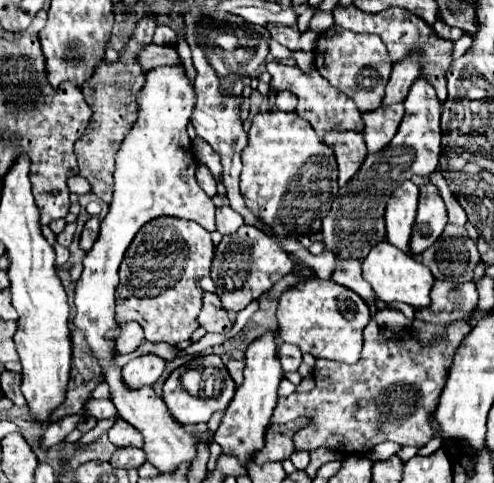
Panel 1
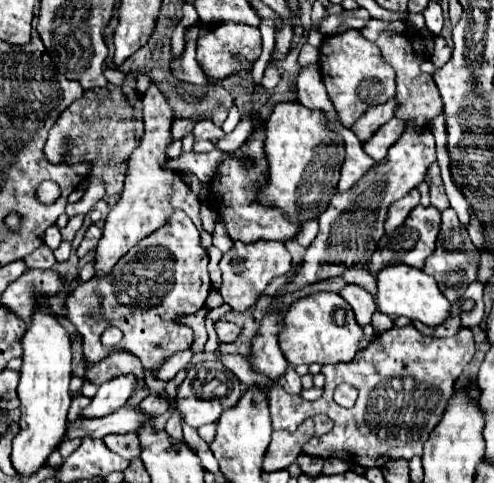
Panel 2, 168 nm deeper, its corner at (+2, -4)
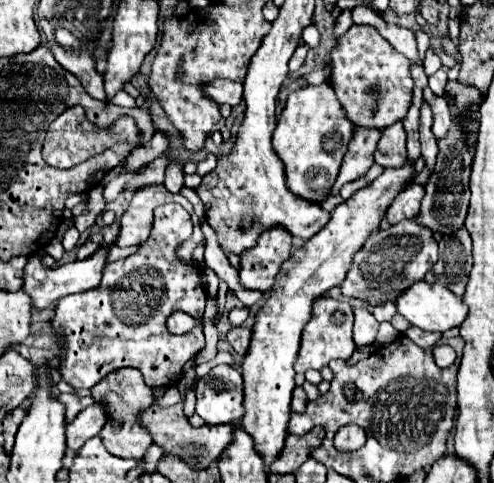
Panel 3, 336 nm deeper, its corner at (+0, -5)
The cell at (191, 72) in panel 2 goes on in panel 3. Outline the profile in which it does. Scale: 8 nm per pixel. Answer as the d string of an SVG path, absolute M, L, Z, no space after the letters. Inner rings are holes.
M219 79L219 81L213 81L213 83L205 83L203 93L217 103L227 103L227 105L235 107L241 101L241 95L243 95L243 83Z

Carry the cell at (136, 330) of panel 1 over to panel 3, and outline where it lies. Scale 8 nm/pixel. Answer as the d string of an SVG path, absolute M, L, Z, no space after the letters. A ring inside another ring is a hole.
M123 367L123 369L115 369L111 371L107 377L103 377L93 389L91 389L91 397L95 401L103 401L107 405L107 415L109 421L105 423L103 431L99 433L103 439L103 445L109 453L117 455L117 457L129 457L129 459L143 459L147 447L153 443L151 435L139 425L137 415L141 411L148 409L153 403L153 393L151 389L145 385L141 371L133 369L133 367Z

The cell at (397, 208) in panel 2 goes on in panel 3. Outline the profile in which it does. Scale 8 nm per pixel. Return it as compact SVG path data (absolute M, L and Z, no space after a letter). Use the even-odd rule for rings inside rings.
M411 183L403 193L399 193L395 197L395 201L391 203L385 219L387 223L395 225L403 219L411 219L411 217L417 217L419 213L419 207L421 207L421 199L425 197L425 189L419 185L419 183Z

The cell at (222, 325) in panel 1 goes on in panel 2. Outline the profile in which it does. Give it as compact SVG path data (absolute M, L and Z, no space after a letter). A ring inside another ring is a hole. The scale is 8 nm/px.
M217 322L215 332L217 332L221 342L235 342L237 336L241 334L241 328L237 324L231 324L231 322Z

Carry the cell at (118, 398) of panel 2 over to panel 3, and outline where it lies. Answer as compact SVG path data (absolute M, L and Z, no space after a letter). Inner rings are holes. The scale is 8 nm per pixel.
M99 403L89 405L75 417L73 423L67 425L67 447L79 449L87 439L99 435L103 423L107 423L107 411L103 411Z

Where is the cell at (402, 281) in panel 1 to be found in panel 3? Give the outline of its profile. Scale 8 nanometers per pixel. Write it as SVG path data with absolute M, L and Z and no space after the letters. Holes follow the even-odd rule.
M413 283L395 301L397 311L415 327L423 331L443 333L459 327L467 317L467 307L457 295L437 283Z

